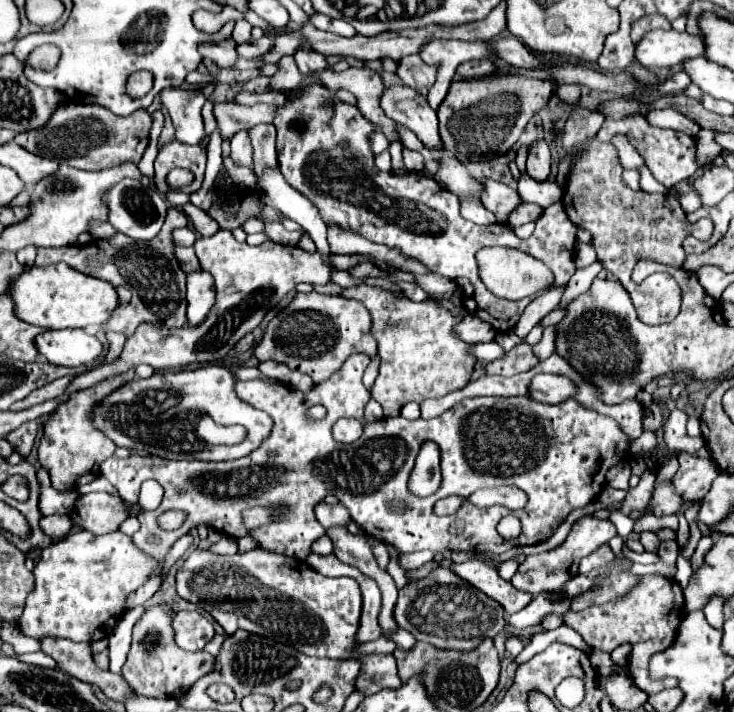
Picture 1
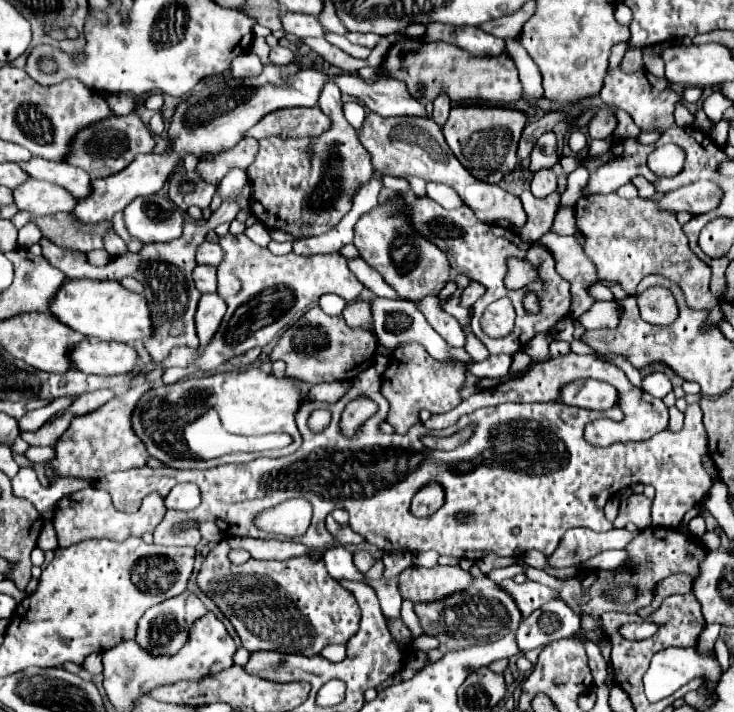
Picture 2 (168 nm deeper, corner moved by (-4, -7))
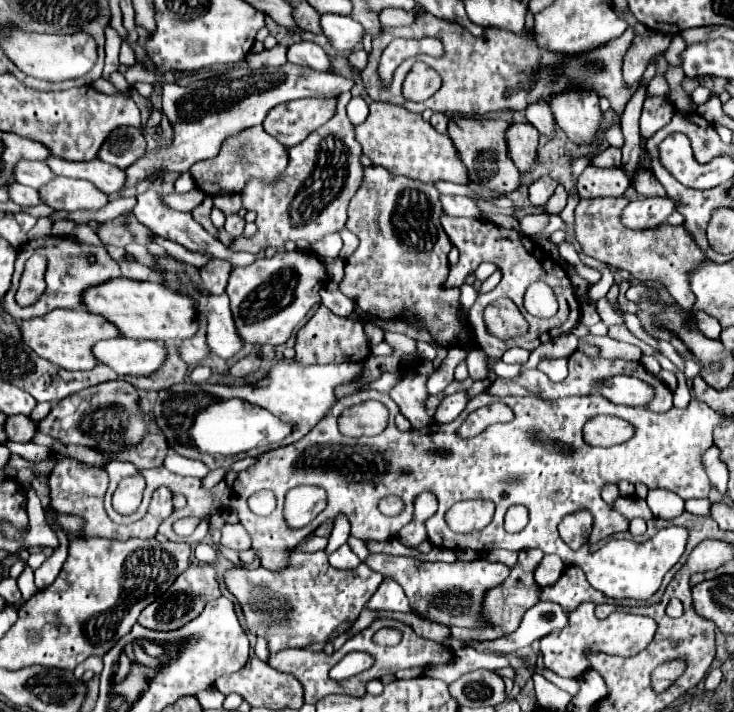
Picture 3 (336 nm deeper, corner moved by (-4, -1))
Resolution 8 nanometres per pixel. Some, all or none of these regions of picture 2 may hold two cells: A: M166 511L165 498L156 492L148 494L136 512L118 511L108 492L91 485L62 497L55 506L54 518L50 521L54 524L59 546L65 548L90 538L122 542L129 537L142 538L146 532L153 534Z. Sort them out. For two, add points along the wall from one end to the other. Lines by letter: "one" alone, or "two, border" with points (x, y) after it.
A: one

